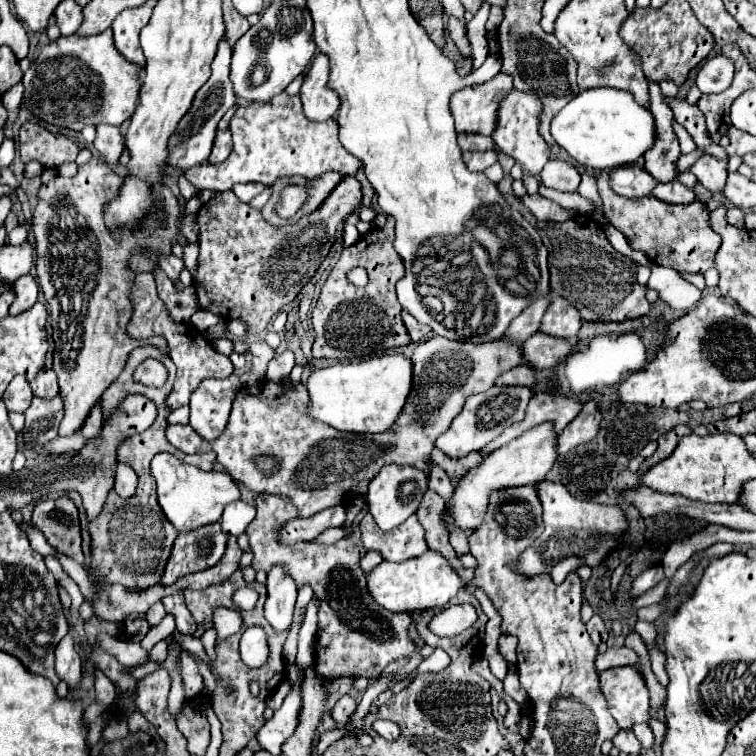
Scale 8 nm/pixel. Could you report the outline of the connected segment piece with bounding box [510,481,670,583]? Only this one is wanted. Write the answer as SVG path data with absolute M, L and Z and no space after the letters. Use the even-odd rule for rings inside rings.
M540 483L538 485L540 501L544 507L544 533L530 545L530 549L522 551L522 555L514 561L510 561L512 571L534 577L534 575L550 575L554 583L562 583L570 573L574 573L578 567L588 565L590 569L604 565L606 557L612 555L618 549L626 549L630 553L636 553L640 549L658 549L670 541L668 535L642 535L636 537L636 541L628 541L626 533L630 529L628 517L618 505L598 505L592 501L580 501L574 495L566 491L562 483ZM610 543L620 543L620 547L614 547Z

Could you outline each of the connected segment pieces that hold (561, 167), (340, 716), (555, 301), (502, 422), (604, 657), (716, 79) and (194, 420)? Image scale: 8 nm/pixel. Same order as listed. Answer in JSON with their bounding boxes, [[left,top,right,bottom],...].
[[540,161,580,191],[332,695,358,729],[540,295,582,339],[436,385,532,459],[596,647,636,671],[696,55,734,93],[190,375,242,441]]

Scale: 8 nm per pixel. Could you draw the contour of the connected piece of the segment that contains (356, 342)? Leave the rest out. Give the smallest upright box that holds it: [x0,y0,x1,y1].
[312,217,412,361]

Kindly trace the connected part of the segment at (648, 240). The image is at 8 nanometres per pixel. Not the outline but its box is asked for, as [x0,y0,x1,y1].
[598,175,720,273]

